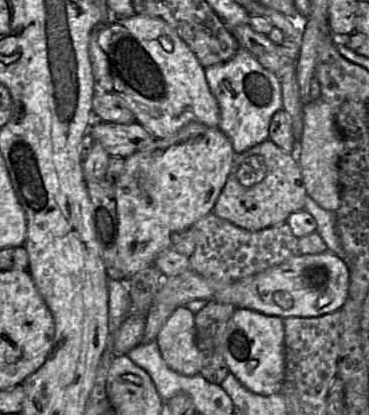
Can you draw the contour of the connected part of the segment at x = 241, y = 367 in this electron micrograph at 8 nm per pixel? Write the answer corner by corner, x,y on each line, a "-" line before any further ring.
236,309
230,318
223,344
224,360
233,374
251,392
270,396
280,393
285,377
285,332
283,319
250,309

